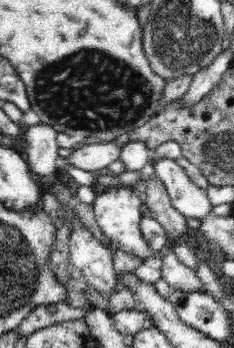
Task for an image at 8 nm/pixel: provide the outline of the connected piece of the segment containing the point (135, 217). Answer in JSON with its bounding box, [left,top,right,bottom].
[91,185,155,260]

